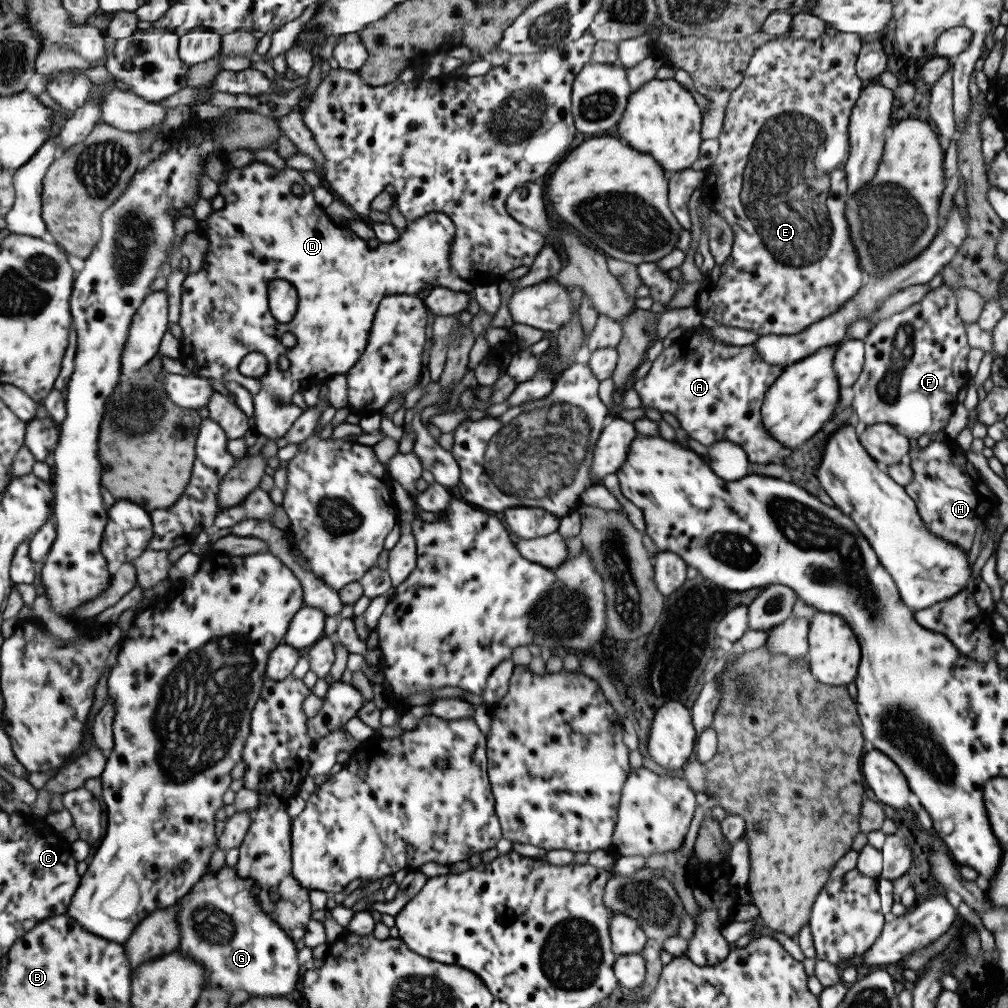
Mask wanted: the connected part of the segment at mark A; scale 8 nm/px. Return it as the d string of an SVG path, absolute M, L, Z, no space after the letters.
M699 324L690 330L683 330L679 338L673 340L673 344L662 348L658 357L652 361L647 374L631 382L641 402L641 408L672 414L686 434L705 447L722 440L734 442L746 452L750 465L770 464L773 458L779 458L783 446L765 430L759 410L764 394L784 366L768 365L756 355L752 344L734 346L717 342L706 333L706 329Z

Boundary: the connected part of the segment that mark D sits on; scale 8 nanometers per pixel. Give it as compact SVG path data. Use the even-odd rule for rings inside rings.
M253 162L251 166L243 166L243 168L232 168L229 167L225 179L217 184L217 193L223 197L225 205L219 209L212 211L211 214L202 220L205 222L204 237L207 238L207 249L203 258L203 265L198 272L195 274L187 273L184 282L182 283L181 291L181 311L178 324L182 327L182 338L180 338L180 352L179 359L185 364L191 371L192 374L198 377L204 376L204 378L213 378L213 380L219 380L219 382L236 382L240 384L249 394L251 395L252 408L253 408L253 431L257 435L263 435L268 439L279 439L287 432L287 429L297 420L297 417L303 413L301 408L291 404L289 398L295 394L295 392L302 393L311 387L318 387L325 383L329 376L335 374L345 374L351 365L359 358L362 354L362 350L366 345L370 324L374 317L374 311L379 301L389 294L409 294L415 295L419 292L420 288L424 286L444 286L449 290L456 290L457 292L471 291L473 287L467 282L458 278L449 270L447 266L447 257L450 253L450 246L454 240L454 224L451 219L443 213L427 213L425 217L409 221L404 226L404 229L400 231L400 235L390 243L377 243L376 247L372 248L363 239L357 237L353 231L349 228L342 228L338 226L330 217L326 214L325 210L321 206L318 206L314 202L314 198L311 194L312 190L310 186L305 182L299 172L291 168L285 168L281 172L273 170L271 166L263 164L261 162ZM297 184L301 188L301 195L295 196L291 193L291 185ZM271 280L287 280L289 284L293 284L293 288L297 290L297 308L295 314L291 317L289 322L280 323L275 320L268 309L268 294L267 284ZM284 332L291 332L295 336L295 344L291 348L283 347L280 344L280 335ZM250 352L260 352L265 356L267 361L267 372L263 376L257 378L246 378L238 371L239 363L246 354ZM286 356L289 364L288 369L281 371L277 367L277 357Z

